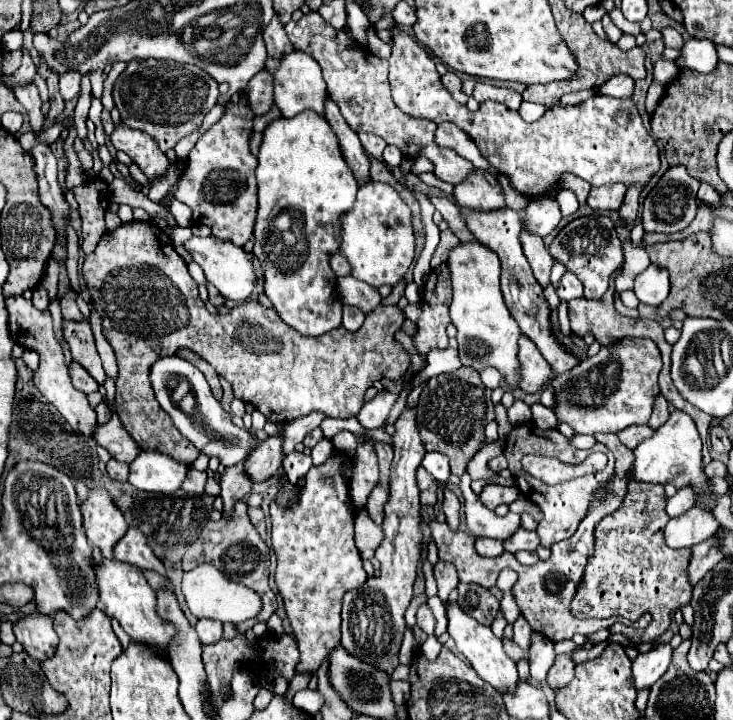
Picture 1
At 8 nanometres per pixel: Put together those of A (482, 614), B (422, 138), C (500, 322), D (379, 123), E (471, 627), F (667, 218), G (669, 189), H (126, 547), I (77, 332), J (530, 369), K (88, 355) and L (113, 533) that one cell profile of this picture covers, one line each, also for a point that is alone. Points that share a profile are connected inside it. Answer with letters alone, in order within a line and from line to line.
A
B D
C
E
F G
H
I K
J
L

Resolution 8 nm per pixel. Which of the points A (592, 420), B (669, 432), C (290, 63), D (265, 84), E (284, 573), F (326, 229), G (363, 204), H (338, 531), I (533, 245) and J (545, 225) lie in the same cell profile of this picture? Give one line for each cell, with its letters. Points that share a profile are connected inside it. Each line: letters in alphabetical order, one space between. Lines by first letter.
A
B
C
D
E H
F
G
I
J

